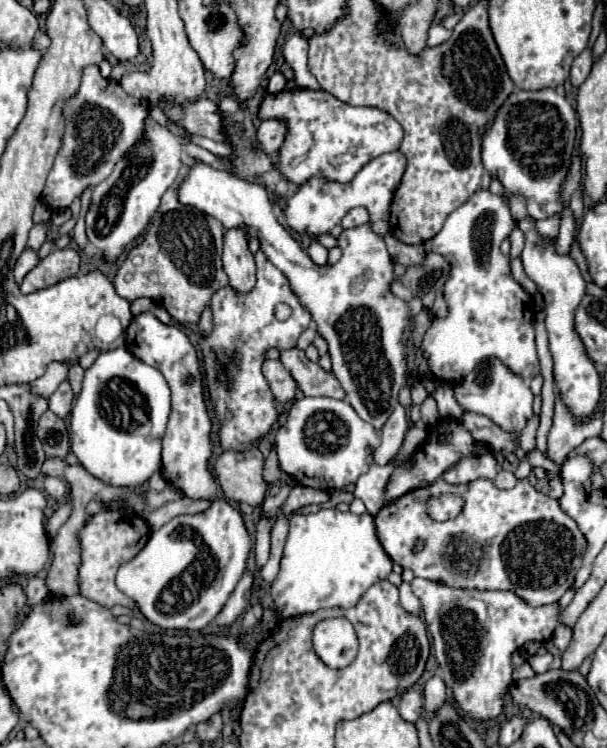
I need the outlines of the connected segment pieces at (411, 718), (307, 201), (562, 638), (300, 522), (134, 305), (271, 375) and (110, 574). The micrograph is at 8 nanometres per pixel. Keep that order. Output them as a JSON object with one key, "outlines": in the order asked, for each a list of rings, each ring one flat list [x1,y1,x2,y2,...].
{"outlines":[[[409,688,407,692,403,692,399,702,399,714,403,720,415,724,421,716,421,708,423,708,423,696,417,690]],[[395,150,395,152,387,152,387,154,373,158,347,184,339,184,339,182,321,178,321,176,313,176,311,180,297,186,295,192,285,200,285,220,299,234,317,236,317,234,325,234,333,226,337,226,351,208,363,206,363,208,367,208,367,212,371,216,375,234,383,236,389,232,389,226,387,226,389,206,391,206,393,194,401,182,405,168,407,168,407,158,403,156,403,152]],[[557,626,551,642,563,652,563,650,567,648,567,642,569,642,569,640,571,640,571,628,569,628,569,626]],[[321,508,315,514,291,514,289,536,279,576,273,582,275,608,283,618,317,612,319,608,351,608,375,582,391,574,393,562,379,544,371,514,357,516,337,508]],[[139,298,139,300,133,300,131,302,131,312,133,314,141,314,141,312,153,312,157,308,157,304,153,300,147,300,147,298]],[[265,360,263,374,265,374,277,402,293,402,293,398,297,394,297,384,295,384,295,378,291,376,291,372,287,372,283,368,283,364,279,364,279,360]],[[113,508,113,510,99,510,93,514,85,526,79,530,79,542,81,542,81,566,79,566,79,592,95,600,107,608,113,606,125,606,125,608,135,608,135,602,125,596,121,590,115,586,115,574,121,564,133,560,143,546,147,544,151,530,147,522,123,508]]]}

